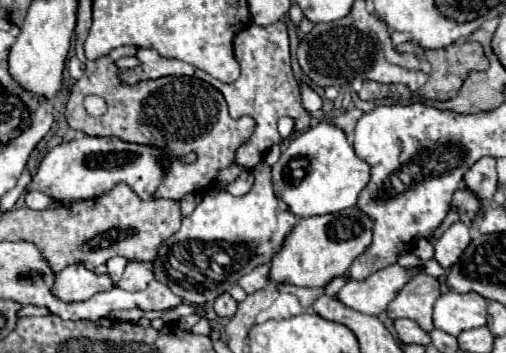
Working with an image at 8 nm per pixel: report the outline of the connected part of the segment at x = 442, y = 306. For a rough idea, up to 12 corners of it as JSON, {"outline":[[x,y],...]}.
{"outline":[[444,292],[434,326],[458,336],[486,326],[488,302],[476,292]]}

